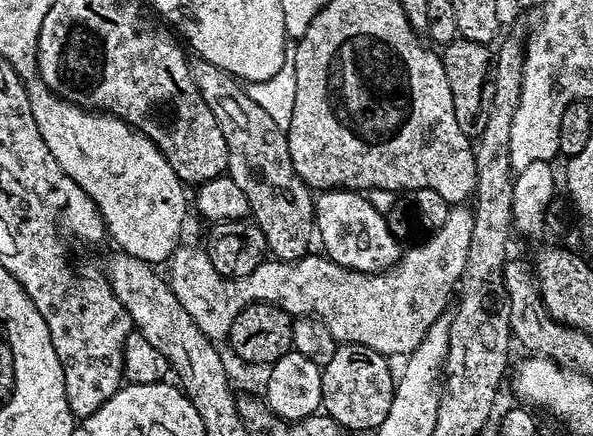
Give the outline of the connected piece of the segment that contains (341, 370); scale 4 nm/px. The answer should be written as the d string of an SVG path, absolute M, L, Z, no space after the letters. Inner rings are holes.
M340 343L336 355L322 367L322 400L324 413L341 416L374 416L380 418L389 411L389 400L396 386L386 355L365 345Z

